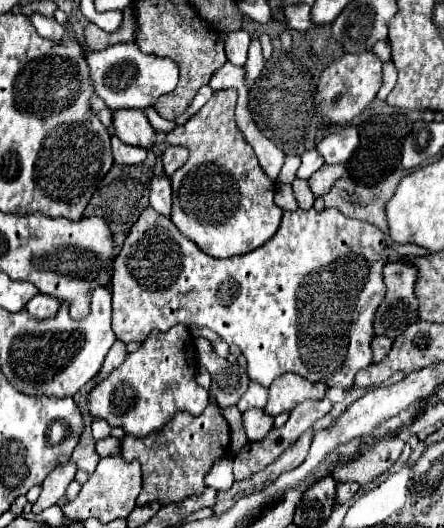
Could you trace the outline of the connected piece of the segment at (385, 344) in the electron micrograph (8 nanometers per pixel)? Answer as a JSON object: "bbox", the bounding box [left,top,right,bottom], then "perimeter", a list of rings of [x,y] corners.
{"bbox":[373,336,391,362],"perimeter":[[[375,336],[373,338],[373,362],[381,362],[385,354],[391,350],[391,340],[385,336]]]}

